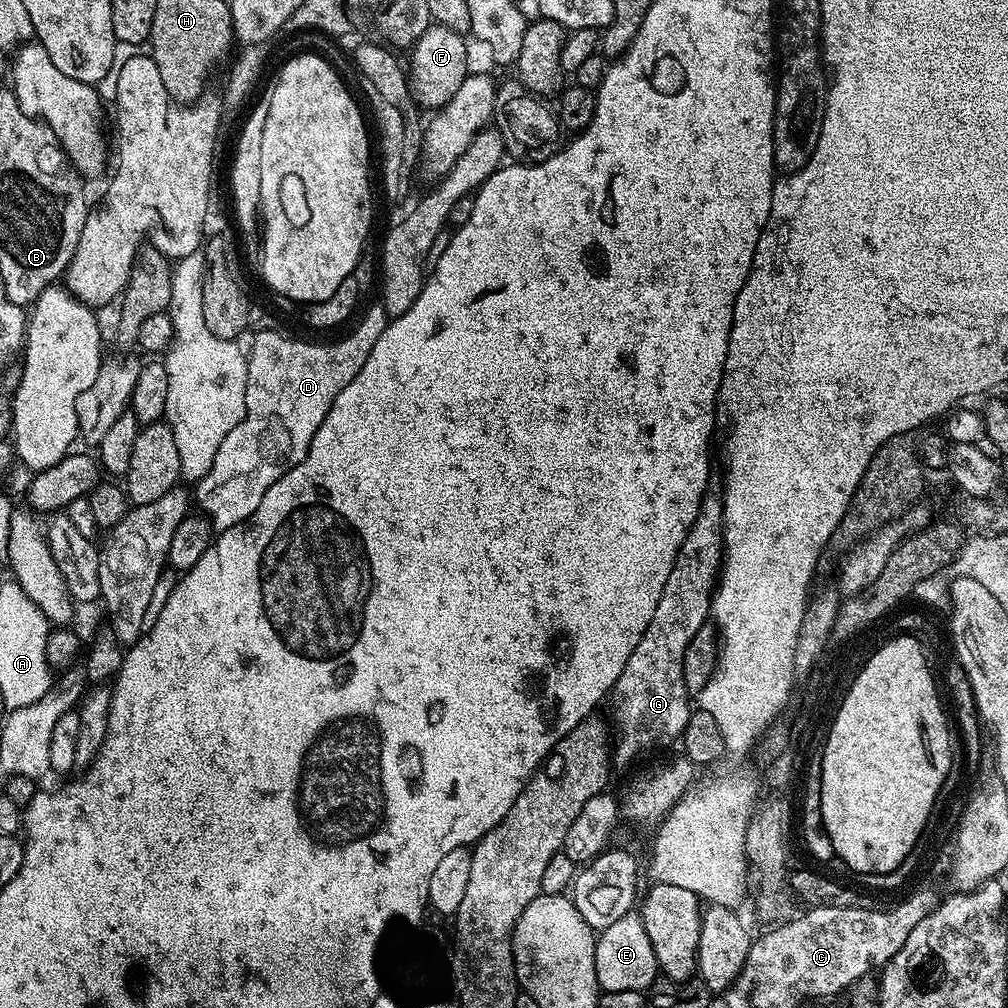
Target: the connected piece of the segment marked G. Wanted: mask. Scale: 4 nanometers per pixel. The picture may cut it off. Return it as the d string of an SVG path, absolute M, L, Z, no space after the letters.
M705 495L694 526L682 542L678 558L666 578L664 593L658 598L658 610L654 610L646 634L642 634L616 683L611 697L616 707L612 712L616 732L614 728L614 743L610 748L613 765L632 764L651 748L660 748L671 740L679 741L686 722L692 717L694 708L688 705L690 693L684 684L684 659L694 634L709 623L712 593L724 562L724 506L719 495L712 495Z

